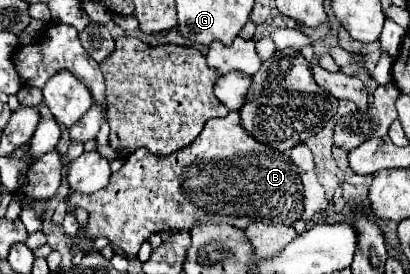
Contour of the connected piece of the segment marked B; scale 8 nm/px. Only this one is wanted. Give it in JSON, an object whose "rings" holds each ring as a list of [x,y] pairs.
{"rings":[[[231,111],[223,119],[209,119],[205,129],[191,145],[171,155],[155,155],[147,149],[137,149],[133,155],[127,157],[127,163],[123,163],[123,167],[115,175],[111,175],[105,189],[91,195],[71,193],[67,197],[67,211],[73,211],[77,207],[85,209],[89,213],[87,237],[107,237],[125,255],[137,257],[141,243],[145,243],[153,233],[189,231],[199,219],[229,223],[237,229],[245,229],[249,223],[255,221],[293,225],[301,219],[303,213],[301,191],[303,183],[295,163],[287,155],[265,147],[255,139],[251,141],[251,137],[239,125],[239,113]]]}

